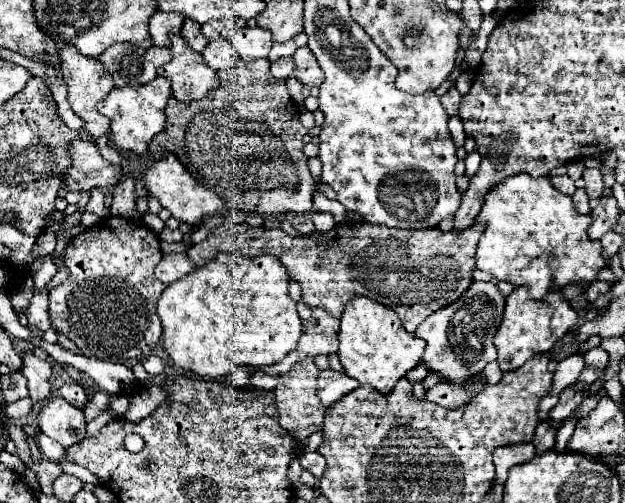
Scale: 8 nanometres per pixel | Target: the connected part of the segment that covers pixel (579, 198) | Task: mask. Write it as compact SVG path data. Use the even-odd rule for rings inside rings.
M576 189L576 193L572 195L572 199L574 199L574 207L576 207L576 211L578 211L578 213L582 213L582 215L588 215L588 213L590 213L588 195L586 195L586 191L584 191L584 189Z

